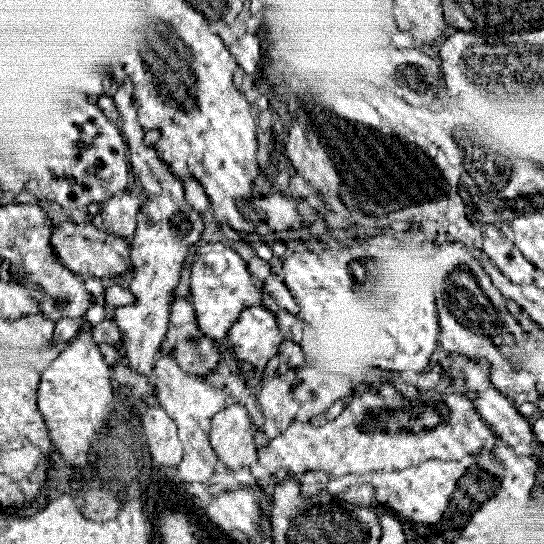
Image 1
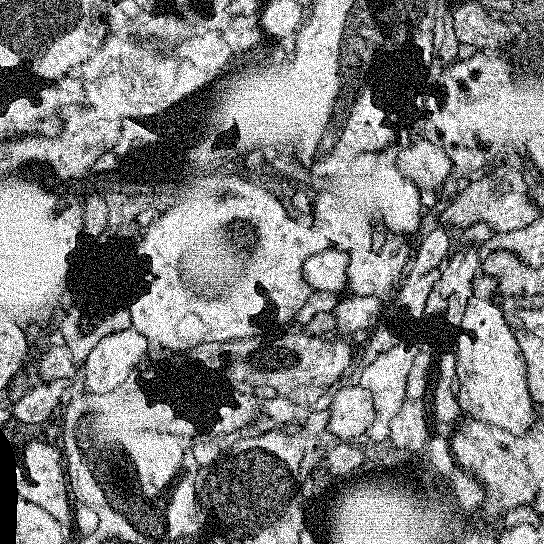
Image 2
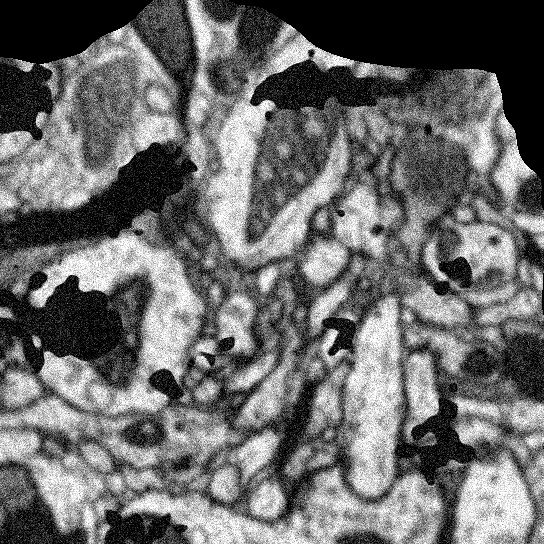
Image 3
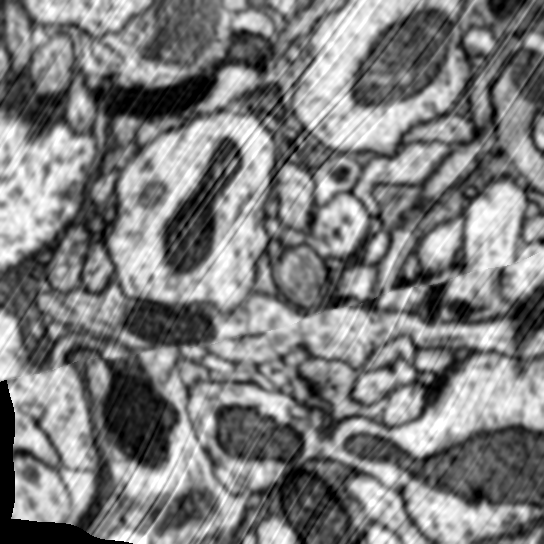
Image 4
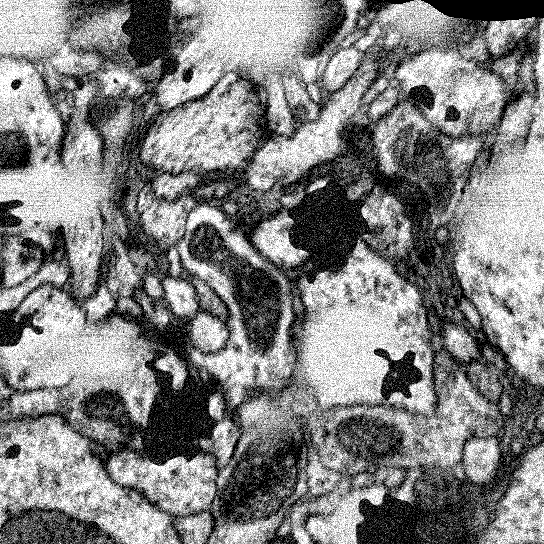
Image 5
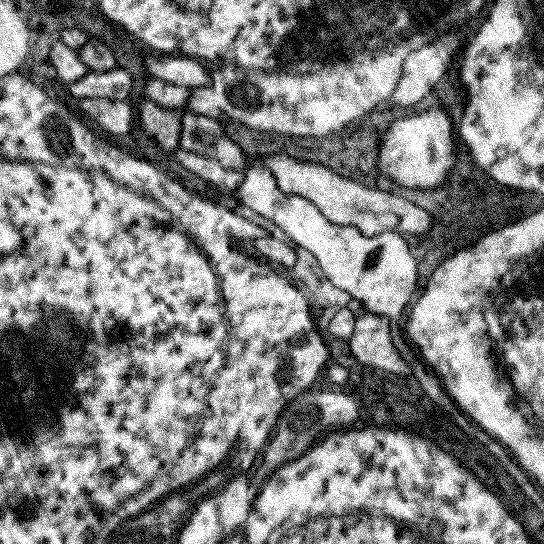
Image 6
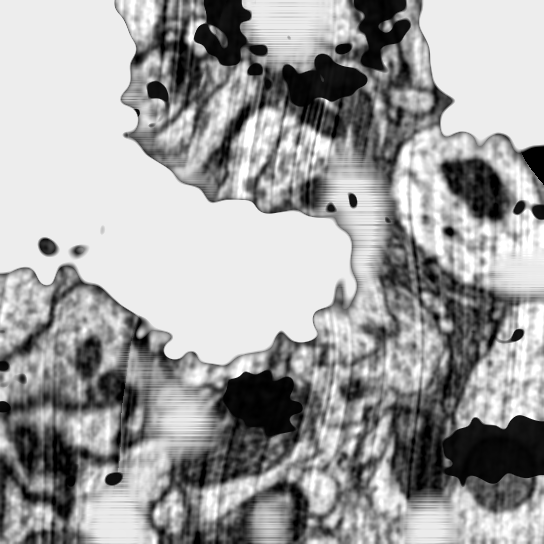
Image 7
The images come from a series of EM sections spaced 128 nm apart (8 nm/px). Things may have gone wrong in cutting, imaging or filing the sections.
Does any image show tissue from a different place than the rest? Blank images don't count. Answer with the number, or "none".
6

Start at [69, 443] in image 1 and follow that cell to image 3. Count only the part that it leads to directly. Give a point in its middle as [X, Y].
[373, 412]

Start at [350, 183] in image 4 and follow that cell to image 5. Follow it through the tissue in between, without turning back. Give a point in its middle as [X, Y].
[215, 252]

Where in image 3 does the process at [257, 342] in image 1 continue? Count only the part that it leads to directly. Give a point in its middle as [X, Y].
[244, 379]

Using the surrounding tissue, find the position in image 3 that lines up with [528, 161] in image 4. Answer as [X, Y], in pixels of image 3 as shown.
[407, 252]

